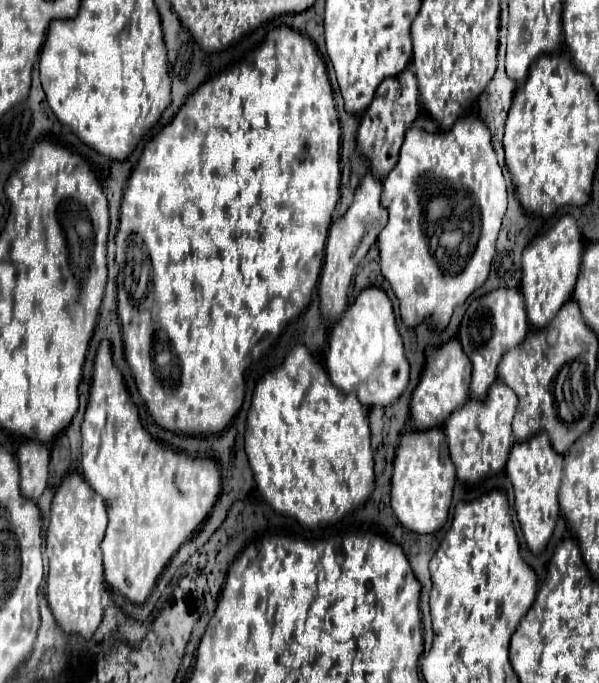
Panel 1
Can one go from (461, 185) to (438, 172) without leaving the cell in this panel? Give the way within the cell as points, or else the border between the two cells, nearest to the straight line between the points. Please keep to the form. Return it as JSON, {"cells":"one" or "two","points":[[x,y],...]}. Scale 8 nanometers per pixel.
{"cells":"one","points":[[447,183]]}

